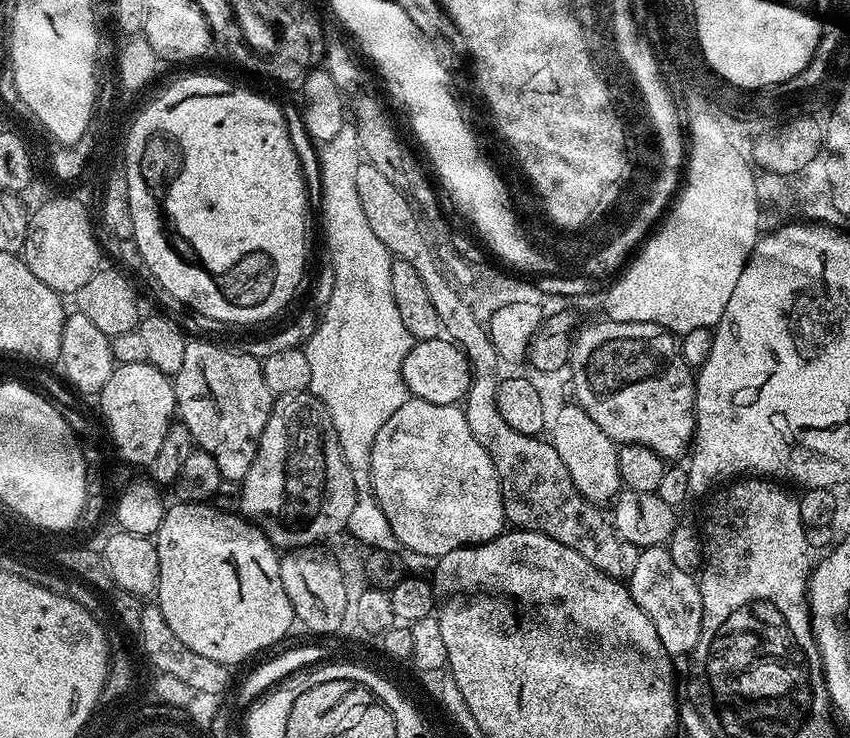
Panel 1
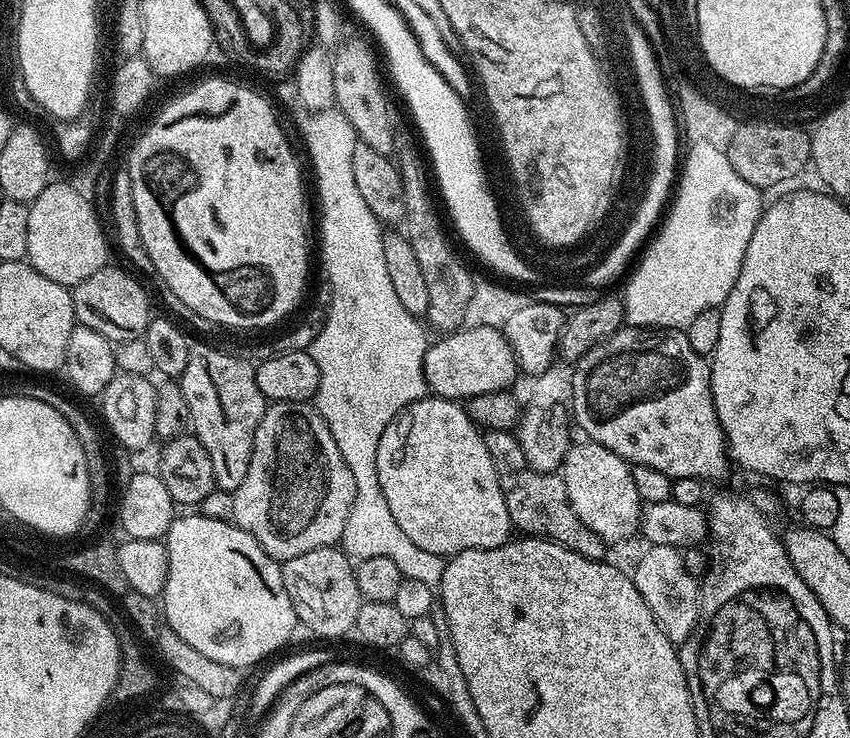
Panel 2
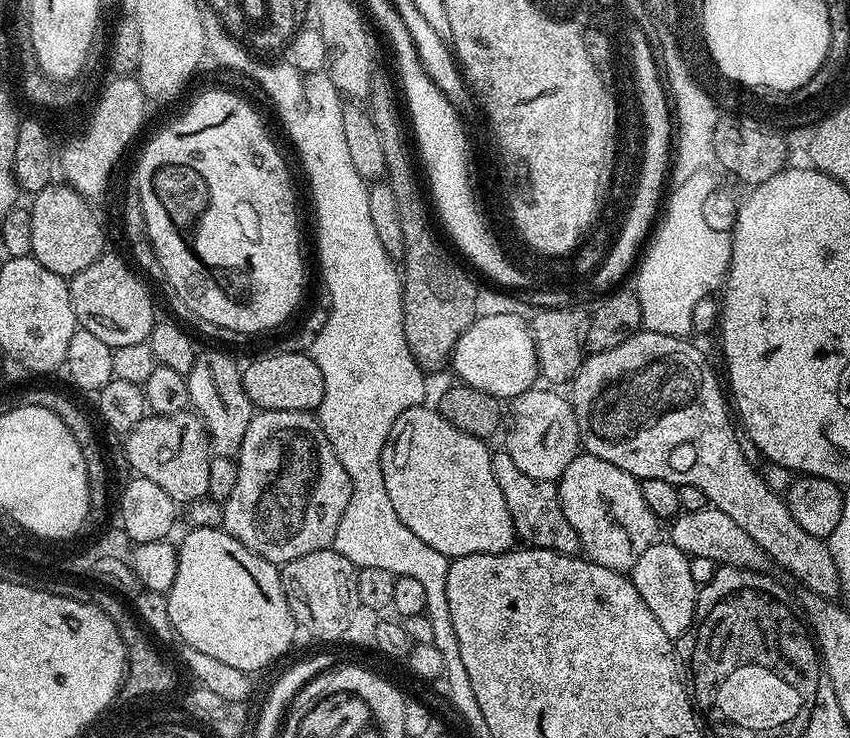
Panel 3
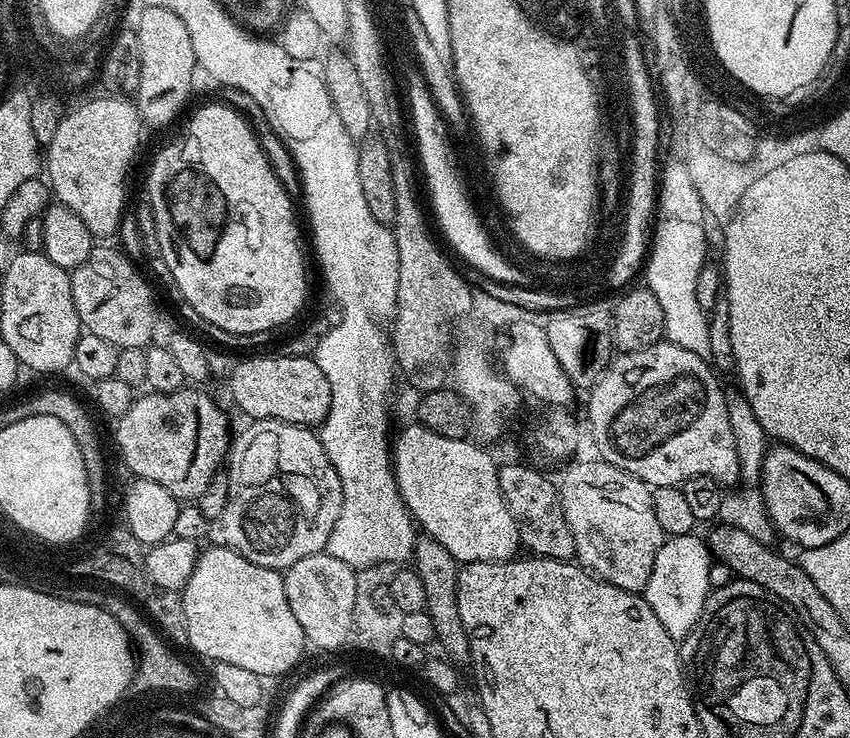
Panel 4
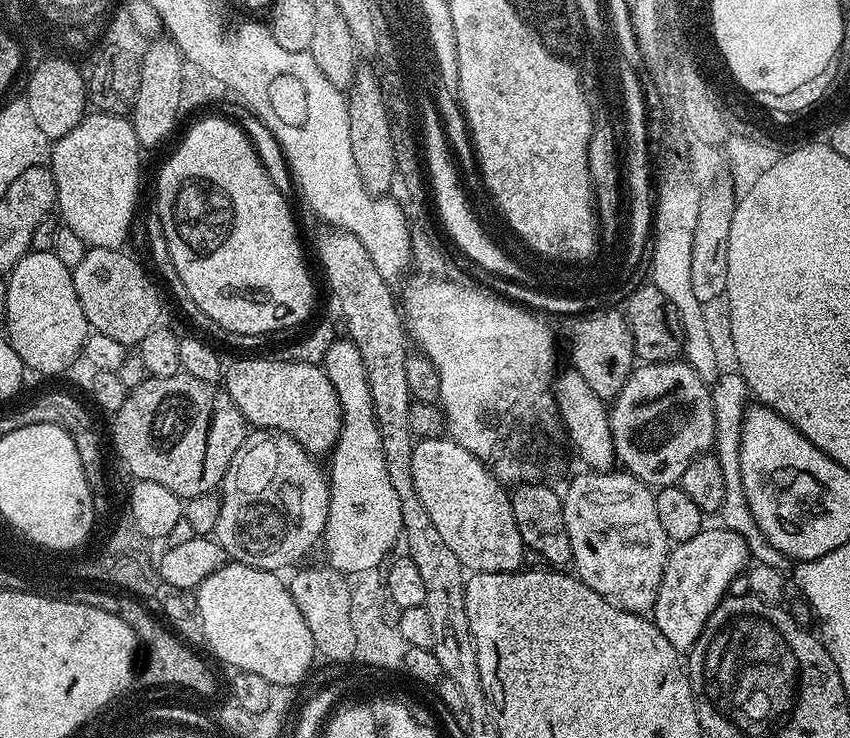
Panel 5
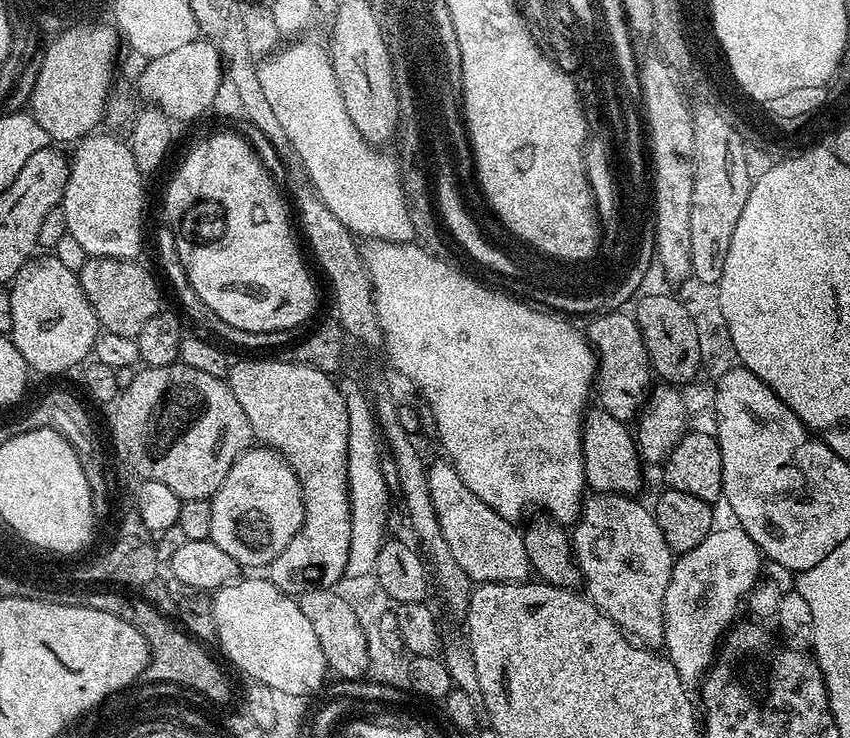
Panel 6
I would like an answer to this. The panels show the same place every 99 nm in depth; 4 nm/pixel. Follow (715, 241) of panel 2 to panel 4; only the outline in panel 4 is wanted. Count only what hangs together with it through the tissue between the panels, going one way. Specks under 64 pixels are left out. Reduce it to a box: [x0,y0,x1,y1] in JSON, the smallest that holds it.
[642,224,712,358]

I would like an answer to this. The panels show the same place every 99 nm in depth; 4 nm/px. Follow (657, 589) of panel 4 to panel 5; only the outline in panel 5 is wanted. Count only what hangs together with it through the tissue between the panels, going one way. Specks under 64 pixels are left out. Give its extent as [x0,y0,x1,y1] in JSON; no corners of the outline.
[650,526,750,653]

